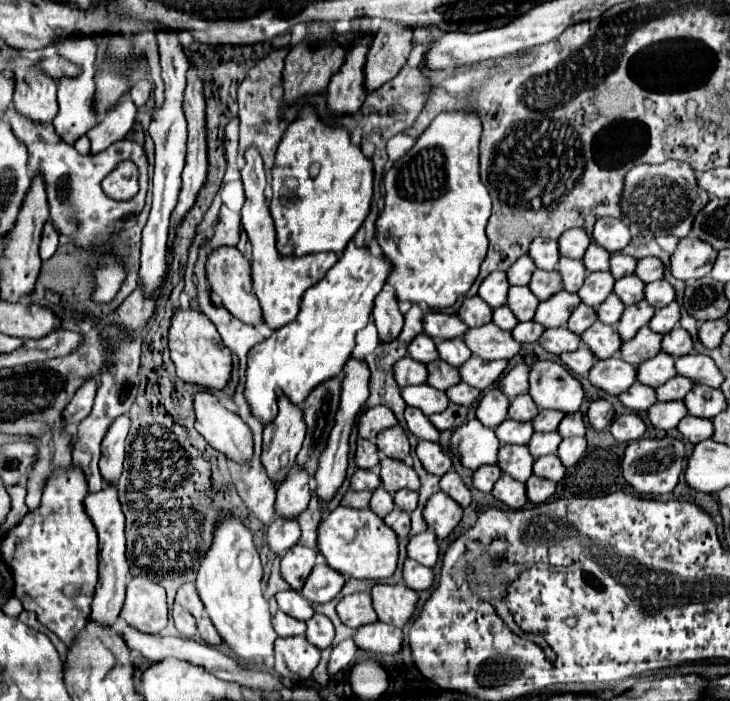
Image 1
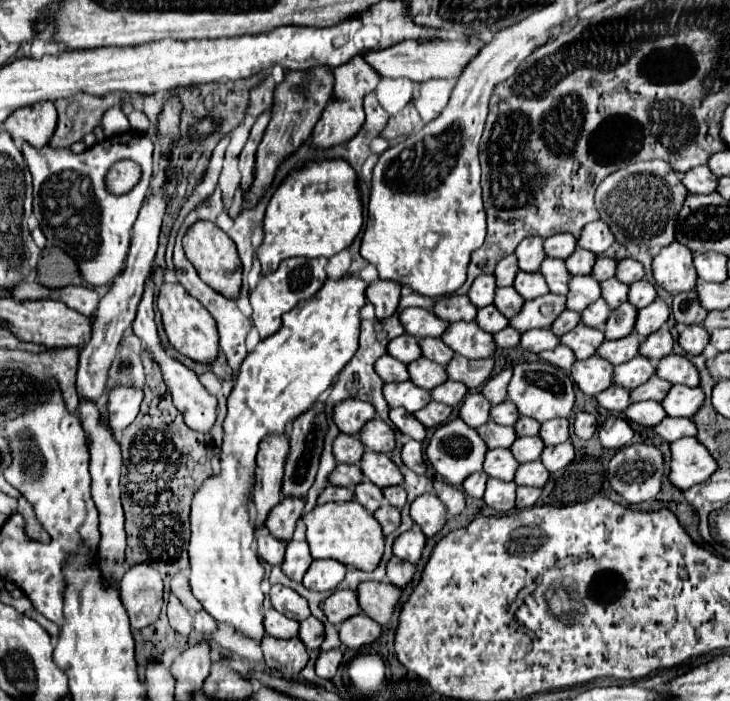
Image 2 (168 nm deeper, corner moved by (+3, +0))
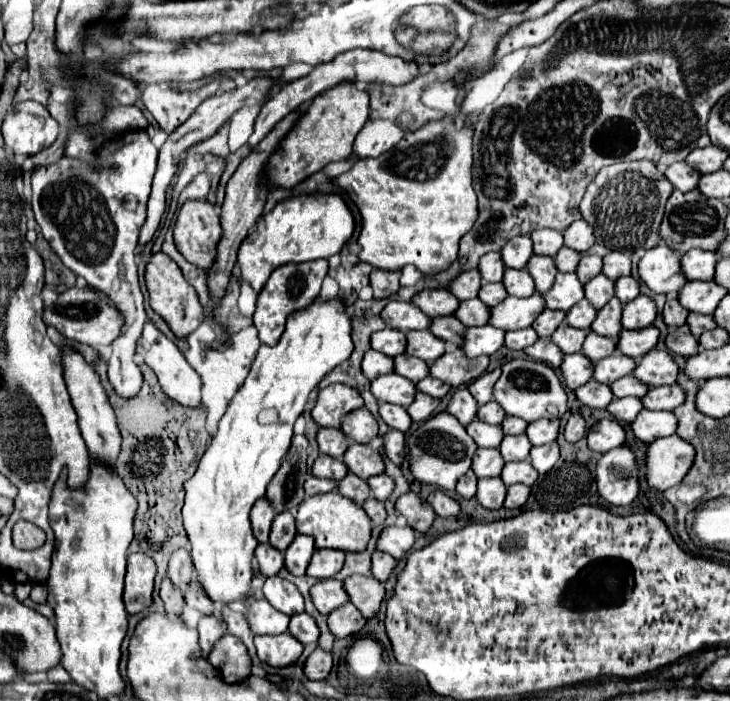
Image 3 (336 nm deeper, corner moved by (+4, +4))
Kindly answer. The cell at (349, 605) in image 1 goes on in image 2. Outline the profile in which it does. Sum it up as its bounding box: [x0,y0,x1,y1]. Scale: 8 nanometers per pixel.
[323,591,361,625]

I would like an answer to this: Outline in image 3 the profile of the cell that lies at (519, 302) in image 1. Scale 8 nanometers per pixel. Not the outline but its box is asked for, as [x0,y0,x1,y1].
[478,283,506,307]

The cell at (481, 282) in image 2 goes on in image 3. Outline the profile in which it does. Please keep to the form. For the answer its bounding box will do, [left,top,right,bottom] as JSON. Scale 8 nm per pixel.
[448,269,482,301]

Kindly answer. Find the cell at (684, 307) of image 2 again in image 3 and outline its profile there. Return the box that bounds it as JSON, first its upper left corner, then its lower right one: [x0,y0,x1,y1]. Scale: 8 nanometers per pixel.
[664,297,686,327]

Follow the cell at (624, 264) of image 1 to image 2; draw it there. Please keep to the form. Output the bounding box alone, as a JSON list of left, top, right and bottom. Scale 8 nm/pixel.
[591,257,617,281]

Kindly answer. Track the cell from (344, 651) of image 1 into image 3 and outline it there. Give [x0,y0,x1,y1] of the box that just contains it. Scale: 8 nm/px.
[304,647,332,681]

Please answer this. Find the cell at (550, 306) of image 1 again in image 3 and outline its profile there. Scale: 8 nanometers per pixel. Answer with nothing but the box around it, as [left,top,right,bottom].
[488,293,544,331]

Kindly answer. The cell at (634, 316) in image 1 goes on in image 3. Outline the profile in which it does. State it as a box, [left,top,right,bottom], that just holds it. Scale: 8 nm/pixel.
[592,297,622,339]

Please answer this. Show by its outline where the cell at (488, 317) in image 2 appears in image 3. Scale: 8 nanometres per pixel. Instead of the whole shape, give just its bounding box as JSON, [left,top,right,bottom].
[454,299,490,327]

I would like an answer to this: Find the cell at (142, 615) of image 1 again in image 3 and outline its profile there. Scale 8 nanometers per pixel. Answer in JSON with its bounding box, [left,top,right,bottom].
[124,553,156,615]

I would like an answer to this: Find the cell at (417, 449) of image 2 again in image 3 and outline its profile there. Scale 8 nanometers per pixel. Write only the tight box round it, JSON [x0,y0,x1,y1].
[382,429,404,465]

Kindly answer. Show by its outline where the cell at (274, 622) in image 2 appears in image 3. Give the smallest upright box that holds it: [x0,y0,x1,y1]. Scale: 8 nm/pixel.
[248,599,290,635]

